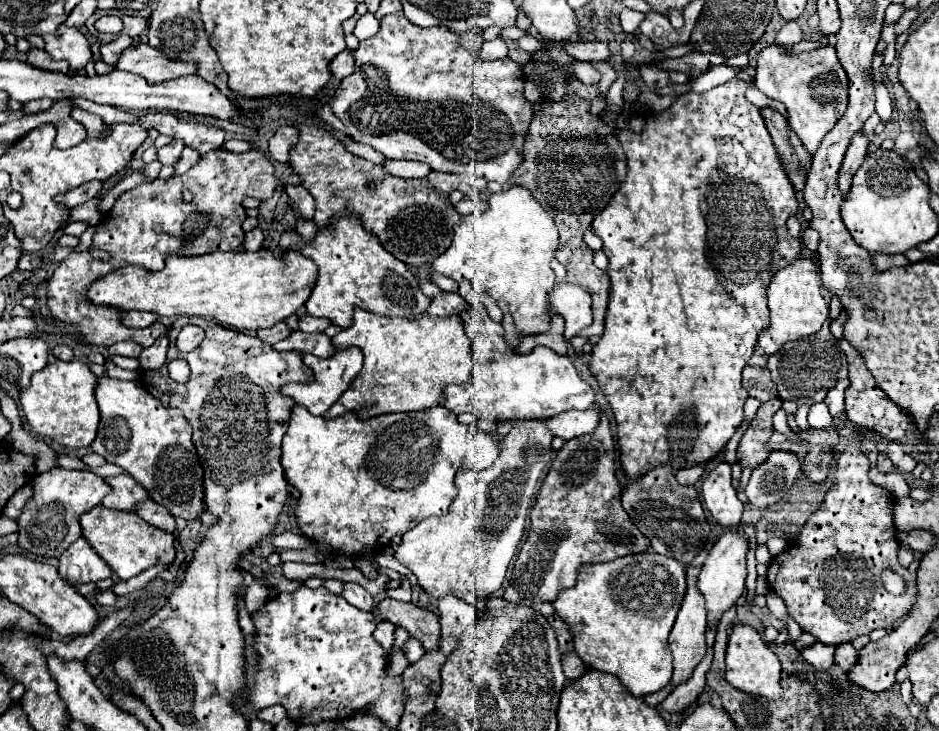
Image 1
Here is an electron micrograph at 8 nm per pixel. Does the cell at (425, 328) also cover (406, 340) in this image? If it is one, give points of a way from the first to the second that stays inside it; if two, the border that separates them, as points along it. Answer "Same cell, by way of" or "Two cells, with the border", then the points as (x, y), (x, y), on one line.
Same cell, by way of (416, 333)

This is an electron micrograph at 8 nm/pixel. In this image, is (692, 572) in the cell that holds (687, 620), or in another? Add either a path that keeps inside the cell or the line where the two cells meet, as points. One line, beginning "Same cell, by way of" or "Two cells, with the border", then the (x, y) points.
Same cell, by way of (687, 610)

